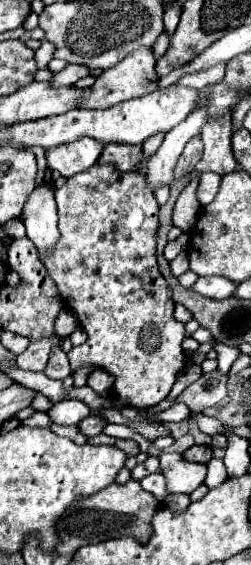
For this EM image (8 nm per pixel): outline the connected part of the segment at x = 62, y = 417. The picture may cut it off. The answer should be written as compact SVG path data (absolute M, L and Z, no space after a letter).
M67 399L61 403L55 403L47 415L53 419L53 423L57 425L77 425L81 423L81 419L91 415L91 407L85 405L83 401L77 399Z

